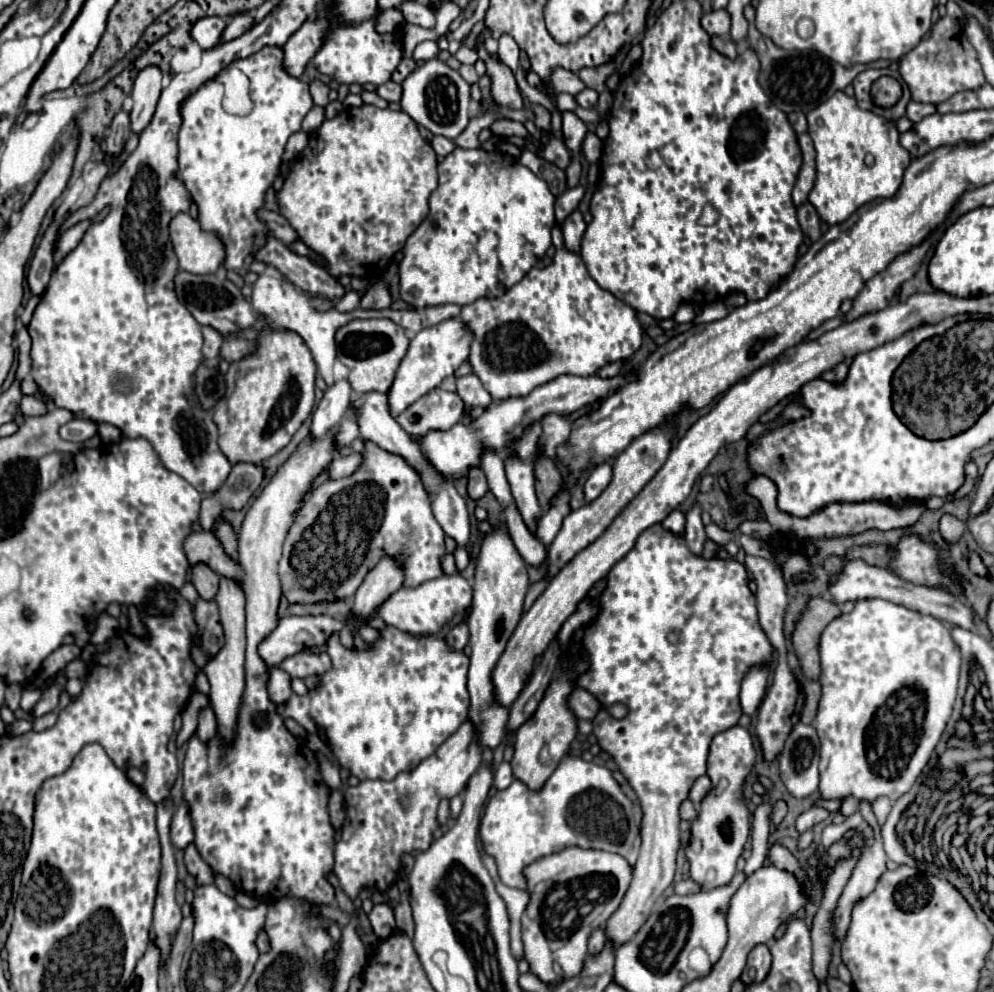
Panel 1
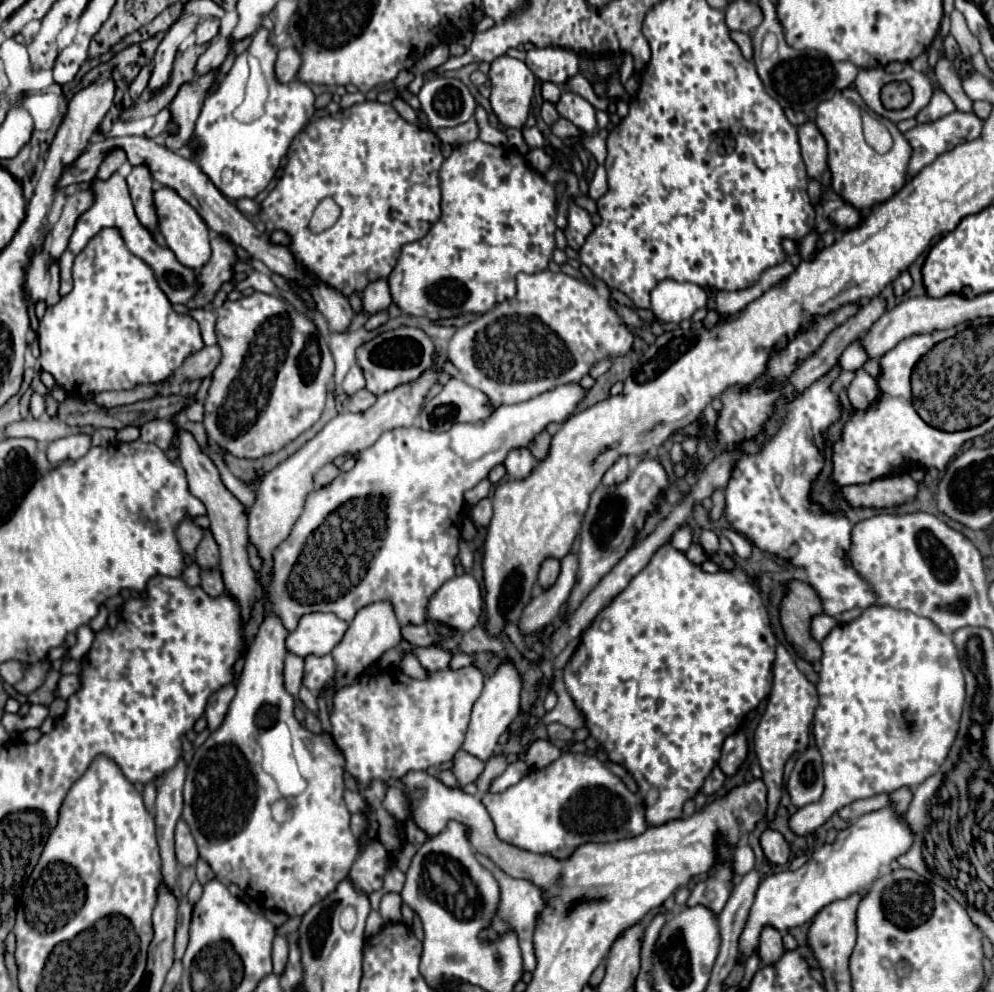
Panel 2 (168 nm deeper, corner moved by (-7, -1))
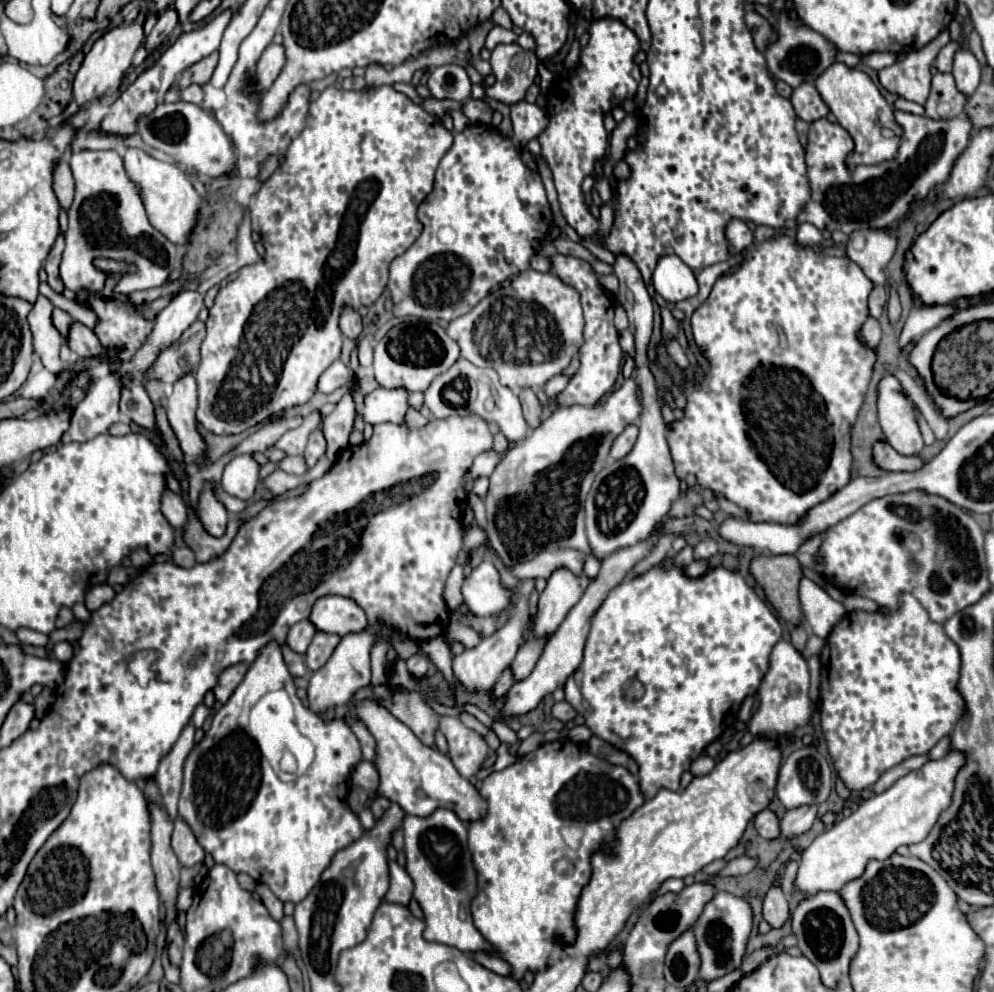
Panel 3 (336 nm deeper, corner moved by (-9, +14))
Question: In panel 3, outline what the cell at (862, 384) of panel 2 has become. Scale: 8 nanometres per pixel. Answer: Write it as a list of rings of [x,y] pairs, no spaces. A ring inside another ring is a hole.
[[[887,375],[879,383],[879,423],[887,443],[901,455],[919,455],[923,437],[917,425],[917,407],[903,393],[895,375]]]

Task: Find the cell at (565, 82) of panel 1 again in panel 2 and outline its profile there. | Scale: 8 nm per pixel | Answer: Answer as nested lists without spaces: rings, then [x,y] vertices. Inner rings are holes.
[[[533,48],[527,52],[525,64],[541,82],[553,82],[565,86],[573,76],[579,74],[577,70],[579,56],[575,52],[565,52],[563,48]]]

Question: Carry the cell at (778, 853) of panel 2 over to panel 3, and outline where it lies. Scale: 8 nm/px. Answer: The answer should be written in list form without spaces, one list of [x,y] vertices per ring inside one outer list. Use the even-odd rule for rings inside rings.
[[[769,809],[759,811],[753,817],[753,823],[755,823],[755,829],[761,837],[765,837],[765,839],[777,839],[779,837],[779,819],[773,811],[769,811]]]

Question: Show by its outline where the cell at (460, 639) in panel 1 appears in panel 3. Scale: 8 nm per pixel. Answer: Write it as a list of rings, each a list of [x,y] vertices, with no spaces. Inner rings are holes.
[[[421,653],[413,655],[413,657],[407,659],[407,669],[409,669],[409,673],[411,673],[413,677],[423,679],[425,673],[427,673],[427,659],[425,659]]]

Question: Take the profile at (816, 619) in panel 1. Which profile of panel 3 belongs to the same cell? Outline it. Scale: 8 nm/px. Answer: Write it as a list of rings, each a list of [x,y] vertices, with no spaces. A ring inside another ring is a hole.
[[[757,555],[749,565],[751,575],[763,589],[767,601],[789,623],[801,623],[799,581],[803,577],[795,555]]]

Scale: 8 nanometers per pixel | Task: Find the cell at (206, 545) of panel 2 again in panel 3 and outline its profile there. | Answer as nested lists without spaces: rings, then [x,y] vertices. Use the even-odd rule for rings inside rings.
[[[213,481],[203,483],[203,489],[201,489],[199,501],[197,501],[197,509],[199,509],[199,519],[201,519],[203,527],[207,529],[207,533],[211,533],[213,537],[221,537],[227,529],[227,509],[215,497],[213,489],[215,489]]]

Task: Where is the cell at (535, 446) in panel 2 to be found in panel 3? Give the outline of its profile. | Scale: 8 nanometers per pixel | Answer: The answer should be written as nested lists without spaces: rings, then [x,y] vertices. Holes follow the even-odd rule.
[[[521,389],[519,391],[519,399],[521,399],[521,405],[523,405],[523,415],[527,419],[527,423],[531,427],[537,427],[541,421],[541,403],[537,399],[537,395],[531,391],[531,389]]]

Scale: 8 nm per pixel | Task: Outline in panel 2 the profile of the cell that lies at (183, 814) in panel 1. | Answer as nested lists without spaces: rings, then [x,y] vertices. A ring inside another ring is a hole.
[[[179,818],[177,828],[175,828],[175,854],[177,854],[177,862],[181,866],[195,864],[199,858],[195,838],[193,838],[193,834],[191,834],[191,830],[183,818]]]

